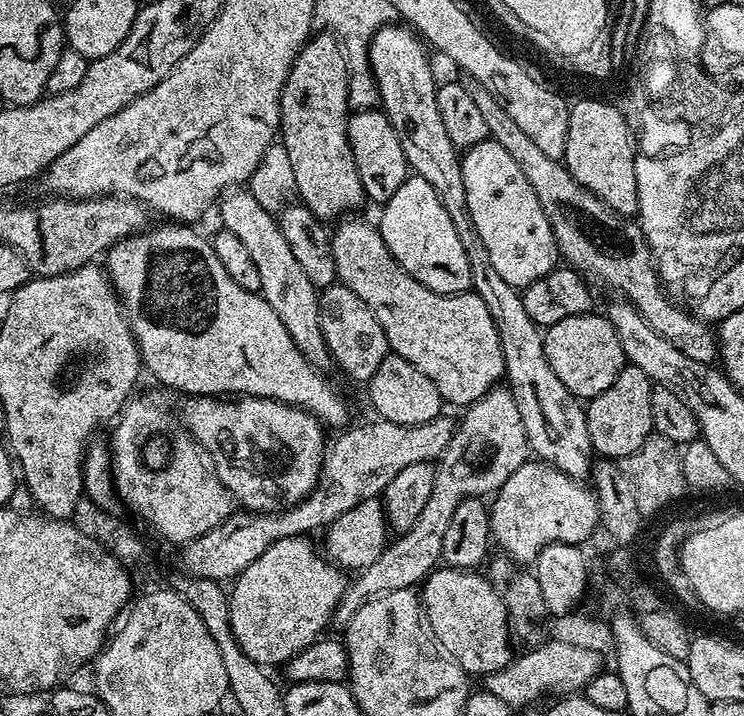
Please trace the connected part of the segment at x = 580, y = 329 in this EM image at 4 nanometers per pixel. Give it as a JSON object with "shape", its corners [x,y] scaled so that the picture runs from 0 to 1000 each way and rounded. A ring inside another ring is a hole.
{"shape":[[[801,440],[762,441],[755,450],[735,454],[731,464],[731,487],[739,513],[750,528],[755,528],[755,539],[776,556],[809,550],[809,545],[819,542],[820,534],[831,528],[841,507],[836,478],[831,478],[825,455],[810,440]]]}

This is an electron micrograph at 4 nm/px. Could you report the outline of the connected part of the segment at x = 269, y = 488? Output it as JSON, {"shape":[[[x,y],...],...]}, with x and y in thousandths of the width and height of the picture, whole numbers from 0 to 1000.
{"shape":[[[266,553],[249,557],[249,560],[245,591],[253,608],[257,609],[277,633],[285,658],[289,659],[292,668],[296,669],[298,679],[306,682],[306,687],[312,691],[313,700],[316,700],[324,711],[336,715],[380,715],[383,709],[394,709],[401,701],[410,698],[417,690],[417,684],[422,684],[422,679],[430,666],[430,652],[435,649],[435,634],[438,630],[438,613],[435,615],[438,598],[426,581],[421,581],[419,577],[410,573],[410,570],[402,570],[394,564],[380,564],[378,559],[366,559],[363,554],[352,553],[323,553],[321,556]]]}

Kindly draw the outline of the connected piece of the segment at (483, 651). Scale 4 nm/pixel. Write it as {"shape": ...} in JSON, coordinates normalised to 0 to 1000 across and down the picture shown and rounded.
{"shape":[[[587,792],[569,811],[567,837],[586,895],[625,939],[649,947],[691,920],[685,862],[655,803],[640,796]]]}

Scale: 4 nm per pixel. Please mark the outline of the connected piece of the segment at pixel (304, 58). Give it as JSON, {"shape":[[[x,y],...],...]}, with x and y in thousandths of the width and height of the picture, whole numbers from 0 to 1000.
{"shape":[[[430,42],[398,77],[376,133],[374,190],[388,212],[397,272],[402,284],[437,310],[477,297],[473,295],[492,279],[468,197],[468,112],[470,117],[468,80],[456,54]]]}

